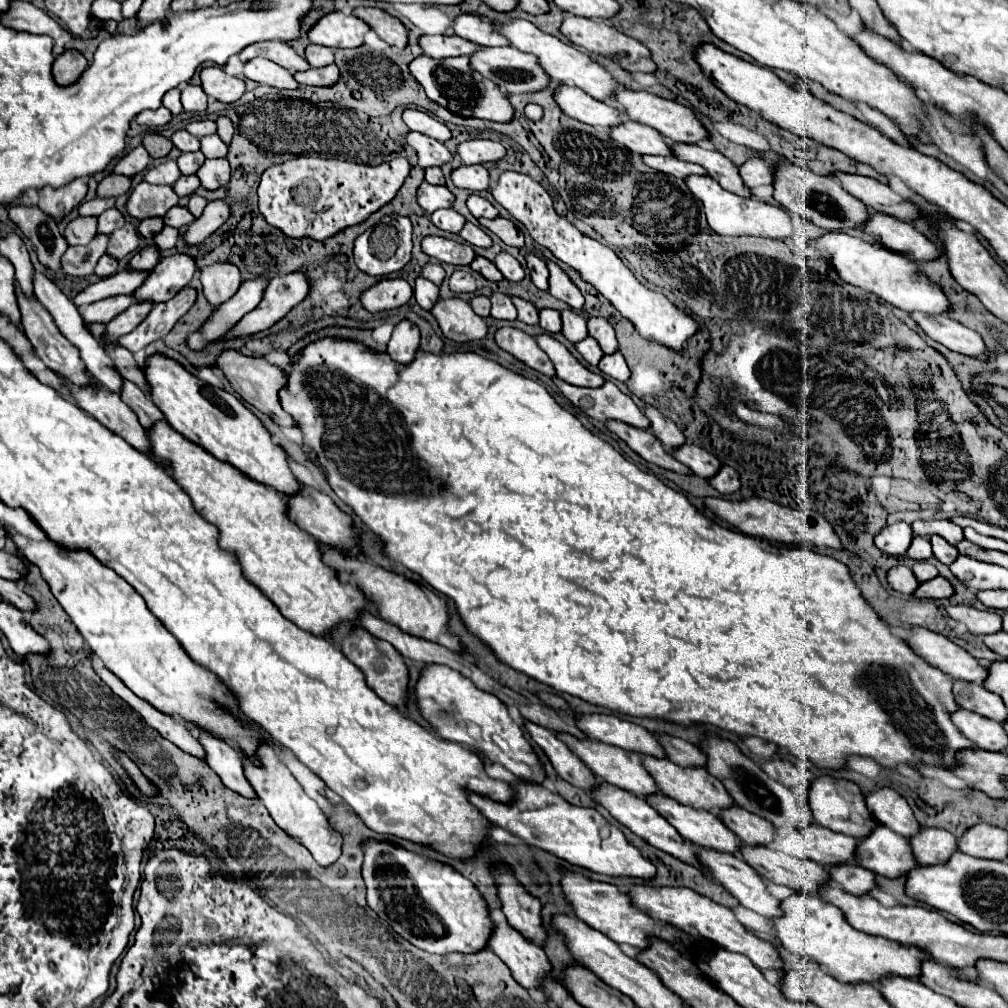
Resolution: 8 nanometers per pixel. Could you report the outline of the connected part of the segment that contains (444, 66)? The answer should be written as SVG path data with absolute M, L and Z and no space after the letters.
M423 54L409 64L409 72L425 88L427 96L433 102L451 110L453 114L473 116L473 118L483 118L483 120L493 120L493 122L507 122L513 118L513 106L509 104L505 92L501 92L501 88L497 88L491 80L485 80L479 72L475 72L469 66L467 56L437 60L437 58L429 58Z

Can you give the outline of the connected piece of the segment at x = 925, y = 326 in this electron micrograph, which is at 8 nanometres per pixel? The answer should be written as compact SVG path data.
M913 312L911 318L921 326L921 330L935 342L947 346L953 352L967 356L987 356L987 348L979 332L965 328L963 324L947 318L945 314L923 314Z

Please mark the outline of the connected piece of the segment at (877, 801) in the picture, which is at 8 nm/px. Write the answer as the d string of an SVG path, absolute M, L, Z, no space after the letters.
M877 788L865 796L865 802L871 816L893 832L911 838L919 830L919 822L915 820L909 804L893 788Z

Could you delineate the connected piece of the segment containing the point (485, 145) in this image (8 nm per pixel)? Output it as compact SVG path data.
M471 138L457 144L457 154L465 164L481 164L481 162L501 160L505 156L505 148L493 140Z

